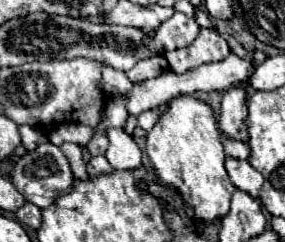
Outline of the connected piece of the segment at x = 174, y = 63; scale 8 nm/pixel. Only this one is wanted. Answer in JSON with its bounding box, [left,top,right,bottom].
[163,27,229,73]

